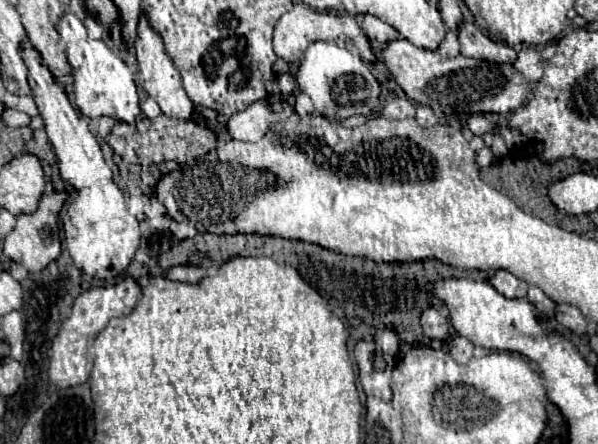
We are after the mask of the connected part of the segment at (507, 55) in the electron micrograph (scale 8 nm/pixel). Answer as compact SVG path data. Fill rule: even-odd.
M469 21L459 25L457 37L461 43L461 55L465 55L465 57L483 59L483 61L491 61L491 63L513 63L517 57L513 47L491 41L489 37L485 37L481 33L481 29L477 29Z

